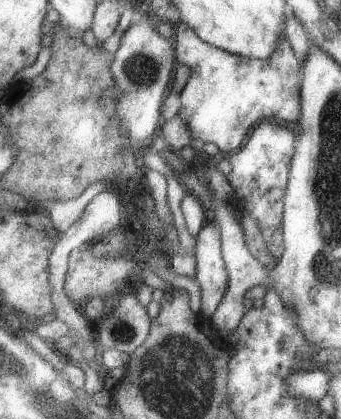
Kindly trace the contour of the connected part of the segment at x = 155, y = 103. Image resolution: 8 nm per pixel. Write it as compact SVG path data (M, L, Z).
M146 16L142 23L127 29L113 62L113 73L123 90L119 102L119 118L123 122L123 129L129 131L130 148L133 151L148 147L151 140L160 135L165 123L162 108L177 75L174 72L174 64L179 60L177 46L162 36L156 27L146 23L151 19L152 16Z

